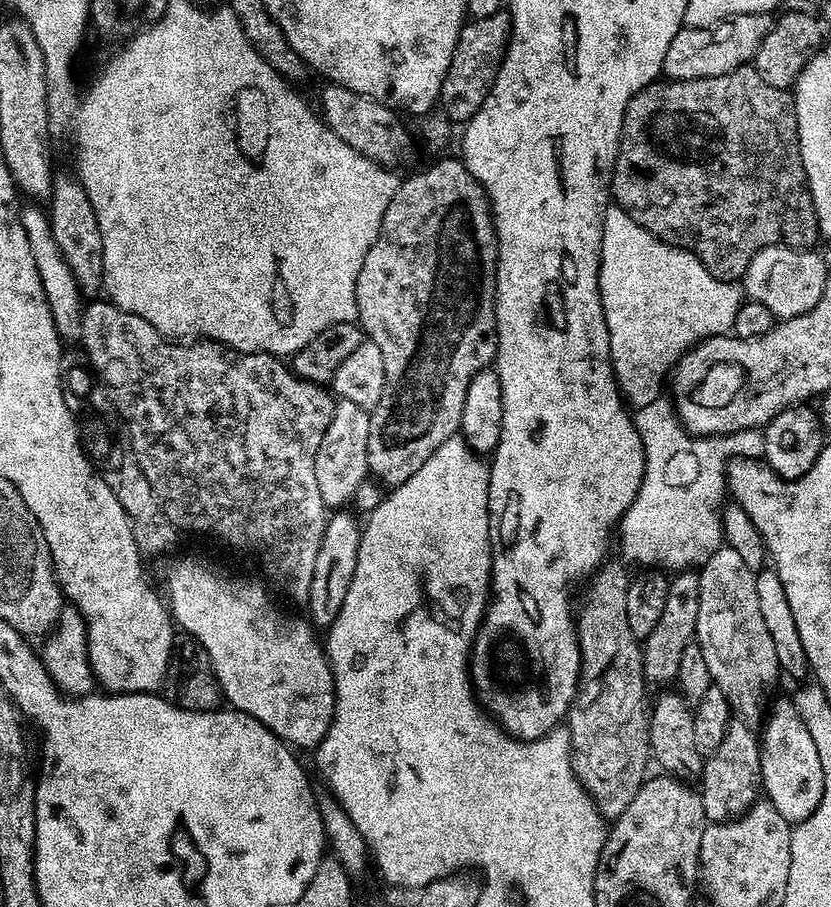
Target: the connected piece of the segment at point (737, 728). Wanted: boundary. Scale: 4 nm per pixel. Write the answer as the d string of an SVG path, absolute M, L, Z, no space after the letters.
M739 718L726 726L726 738L704 761L704 773L698 781L698 791L704 807L704 819L708 822L737 820L755 804L762 792L760 783L760 742L753 727Z

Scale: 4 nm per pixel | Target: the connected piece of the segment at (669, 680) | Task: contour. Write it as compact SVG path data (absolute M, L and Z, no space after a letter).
M685 570L675 573L669 579L668 589L666 590L666 603L662 609L662 614L658 618L658 623L654 626L654 630L650 630L650 634L642 641L642 651L644 654L644 678L649 685L664 684L660 686L668 686L673 683L678 674L678 665L682 658L682 653L686 651L686 646L693 643L696 627L698 626L698 590L700 589L700 574L696 570Z

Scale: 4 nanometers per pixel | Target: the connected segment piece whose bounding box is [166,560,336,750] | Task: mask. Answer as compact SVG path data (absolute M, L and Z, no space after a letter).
M176 560L168 568L166 604L173 621L206 646L206 654L210 654L225 701L235 711L266 726L269 732L293 749L312 750L322 742L334 714L336 687L332 666L321 637L320 640L316 637L317 629L307 619L299 620L296 616L279 612L272 601L273 593L257 580L239 580L236 576L223 576L204 564Z

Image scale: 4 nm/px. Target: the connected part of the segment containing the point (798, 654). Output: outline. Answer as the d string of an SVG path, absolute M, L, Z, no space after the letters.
M737 504L727 505L722 512L721 520L723 522L723 532L727 547L737 551L744 559L746 566L756 572L756 589L758 590L758 606L762 609L762 618L766 621L766 631L770 633L770 638L774 642L774 654L778 654L778 662L780 663L780 671L785 677L787 676L804 676L809 675L810 669L808 659L806 658L806 650L802 650L802 638L798 635L798 626L794 622L794 613L790 610L790 602L786 598L786 590L782 590L782 582L778 578L776 569L771 566L765 566L764 569L759 567L765 564L767 559L767 549L764 546L764 540L758 534L757 527L750 521L749 515Z

